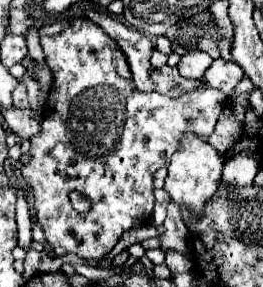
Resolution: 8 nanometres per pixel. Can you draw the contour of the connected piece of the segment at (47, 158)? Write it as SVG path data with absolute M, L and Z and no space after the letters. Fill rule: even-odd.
M75 19L65 31L53 37L43 35L41 45L45 51L45 63L49 63L53 71L53 85L49 99L43 105L41 133L31 137L33 159L23 165L21 173L33 189L37 219L53 253L57 257L77 253L85 259L103 259L119 241L123 231L141 225L137 215L153 213L153 175L157 169L169 165L171 155L179 147L183 131L193 131L207 139L213 133L217 117L225 109L229 97L211 85L201 85L201 89L176 98L155 91L137 91L125 55L121 49L117 49L117 43L107 37L107 33L91 19ZM71 191L79 191L93 201L89 213L83 215L71 207Z

